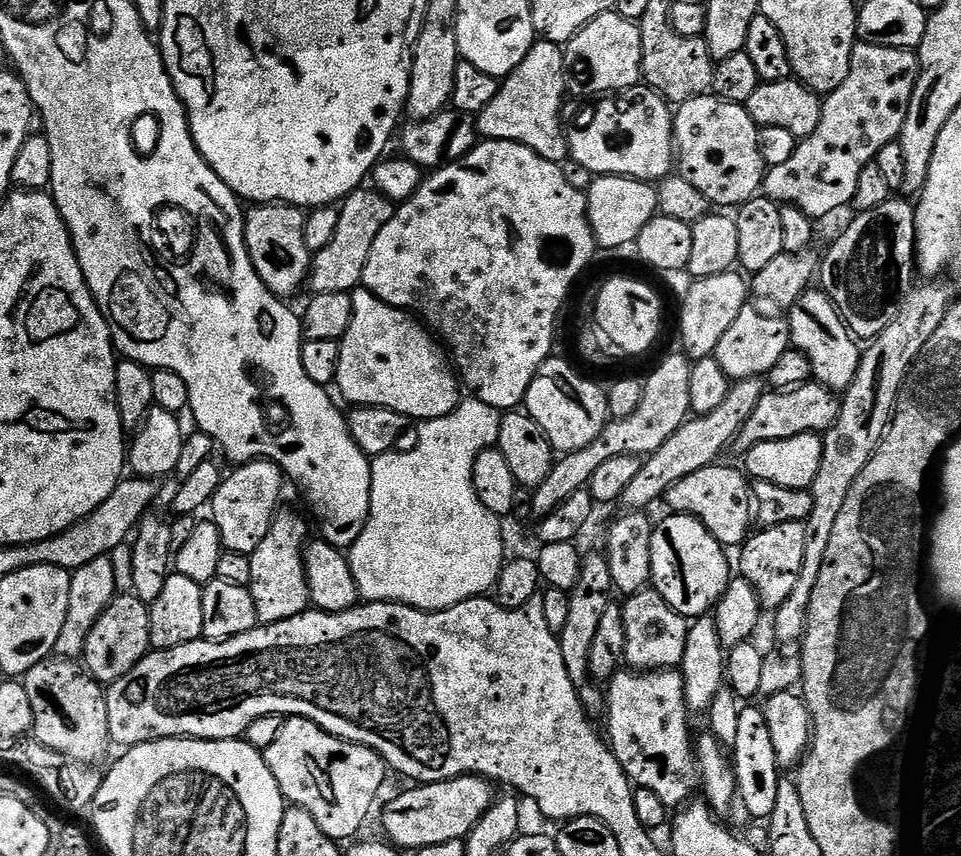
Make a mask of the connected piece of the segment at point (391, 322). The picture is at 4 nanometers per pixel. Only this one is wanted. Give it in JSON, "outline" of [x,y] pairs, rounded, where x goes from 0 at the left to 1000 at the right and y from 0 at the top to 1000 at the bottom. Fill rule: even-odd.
{"outline":[[[378,334],[366,341],[366,356],[368,367],[364,371],[364,381],[353,398],[352,437],[348,445],[349,452],[354,452],[355,460],[363,467],[363,473],[405,477],[425,487],[429,493],[460,488],[478,474],[481,453],[477,447],[476,436],[455,394],[436,373],[427,371],[419,360],[411,360],[398,353],[398,348]]]}

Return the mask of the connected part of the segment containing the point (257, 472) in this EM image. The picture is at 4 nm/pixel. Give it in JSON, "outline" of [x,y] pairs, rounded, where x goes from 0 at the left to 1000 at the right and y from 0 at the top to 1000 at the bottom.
{"outline":[[[261,537],[259,542],[240,549],[242,551],[230,560],[227,572],[221,579],[219,607],[227,614],[227,624],[236,644],[261,650],[264,643],[268,643],[273,629],[281,624],[281,614],[292,597],[291,578],[296,575],[298,557],[281,537]]]}

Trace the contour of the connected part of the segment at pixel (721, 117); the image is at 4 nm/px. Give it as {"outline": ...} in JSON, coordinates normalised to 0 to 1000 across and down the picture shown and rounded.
{"outline":[[[744,110],[718,114],[702,127],[699,138],[706,204],[735,227],[738,239],[746,238],[749,242],[746,244],[762,245],[775,238],[792,223],[797,204],[797,193],[789,175],[790,155],[791,150],[780,138],[775,123],[761,121]]]}

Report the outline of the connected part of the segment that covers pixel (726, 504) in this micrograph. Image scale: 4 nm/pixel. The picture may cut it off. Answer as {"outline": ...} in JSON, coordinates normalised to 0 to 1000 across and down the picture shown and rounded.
{"outline":[[[746,540],[730,549],[722,549],[722,554],[710,558],[710,563],[701,563],[695,574],[693,589],[699,592],[696,595],[700,599],[728,607],[730,614],[743,624],[748,636],[770,638],[778,631],[785,612],[780,561],[769,546],[752,547],[751,543],[752,541]]]}

